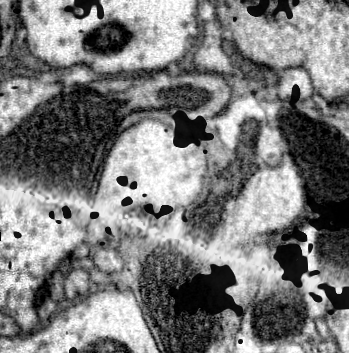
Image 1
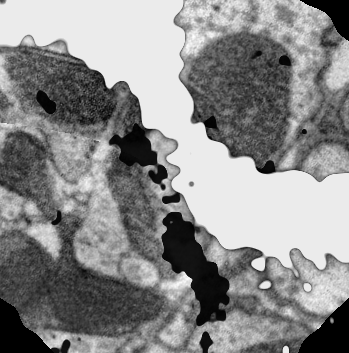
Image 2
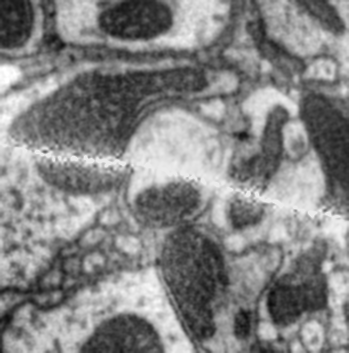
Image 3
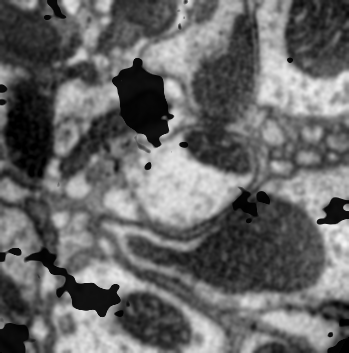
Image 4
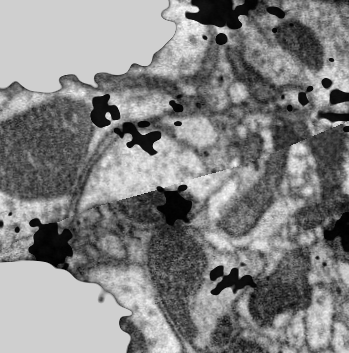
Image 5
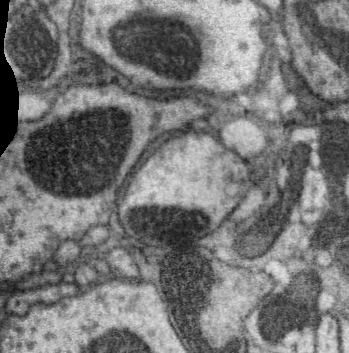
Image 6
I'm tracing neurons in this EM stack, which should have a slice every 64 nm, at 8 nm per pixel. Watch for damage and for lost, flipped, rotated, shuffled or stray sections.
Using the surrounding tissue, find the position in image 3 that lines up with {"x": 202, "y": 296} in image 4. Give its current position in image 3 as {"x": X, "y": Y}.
{"x": 104, "y": 63}

